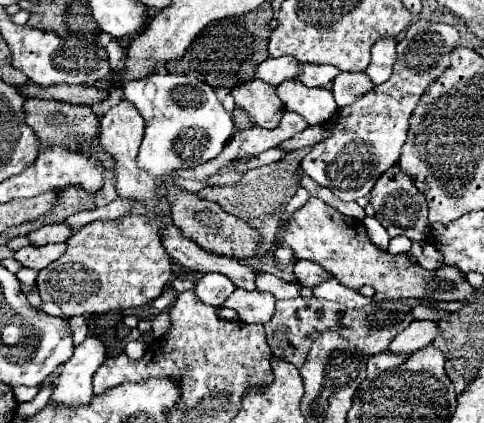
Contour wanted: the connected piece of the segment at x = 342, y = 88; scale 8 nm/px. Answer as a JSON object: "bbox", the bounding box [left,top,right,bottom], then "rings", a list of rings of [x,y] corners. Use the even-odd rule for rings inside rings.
{"bbox":[333,72,375,108],"rings":[[[339,72],[333,80],[333,96],[339,108],[353,104],[359,96],[371,92],[375,84],[365,72]]]}

